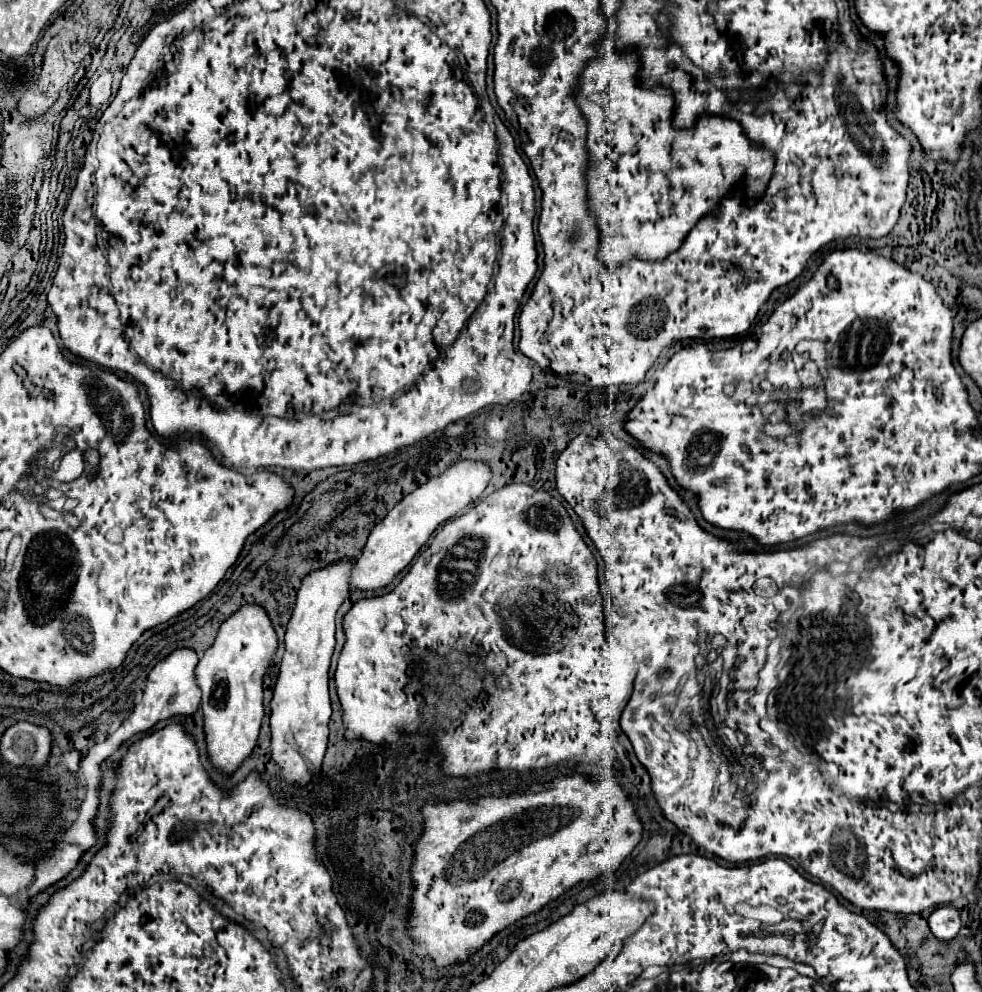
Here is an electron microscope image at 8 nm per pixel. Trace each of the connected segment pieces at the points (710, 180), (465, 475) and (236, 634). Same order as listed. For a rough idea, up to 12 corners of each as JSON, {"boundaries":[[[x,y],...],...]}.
{"boundaries":[[[638,57],[578,81],[600,257],[664,259],[774,159],[740,123],[674,129]],[[458,461],[372,529],[356,589],[386,587],[446,521],[480,501],[486,461]],[[242,605],[200,657],[208,755],[232,773],[256,745],[280,641]]]}

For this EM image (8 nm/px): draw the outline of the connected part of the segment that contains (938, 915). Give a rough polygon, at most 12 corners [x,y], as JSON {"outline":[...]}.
{"outline":[[938,907],[928,917],[932,935],[952,941],[960,931],[954,907]]}

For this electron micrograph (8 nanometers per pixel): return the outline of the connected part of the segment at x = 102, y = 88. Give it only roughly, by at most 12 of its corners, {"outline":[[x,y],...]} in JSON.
{"outline":[[106,71],[90,87],[90,105],[104,105],[112,95],[112,73]]}

